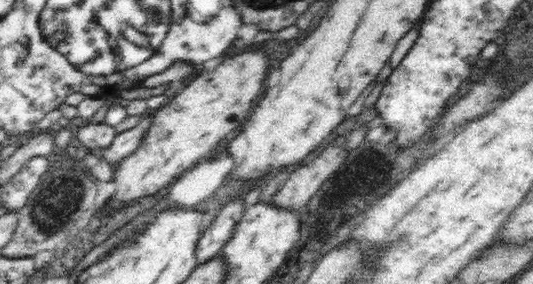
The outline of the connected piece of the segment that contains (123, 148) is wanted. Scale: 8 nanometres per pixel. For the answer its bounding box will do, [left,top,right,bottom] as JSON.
[73,114,151,166]

